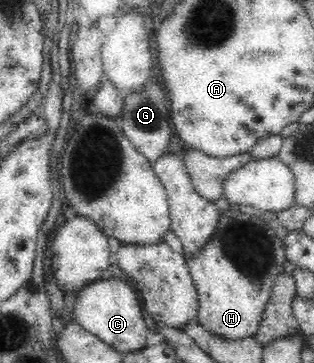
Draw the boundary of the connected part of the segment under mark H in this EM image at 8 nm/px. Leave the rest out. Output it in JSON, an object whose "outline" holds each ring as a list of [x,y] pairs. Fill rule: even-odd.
{"outline":[[[236,208],[221,213],[217,232],[209,244],[205,245],[201,255],[186,259],[199,296],[199,324],[207,333],[224,341],[254,338],[263,323],[265,307],[271,299],[271,293],[277,285],[277,275],[285,272],[285,261],[281,238],[274,233],[272,223],[267,223],[260,214],[243,214]]]}

